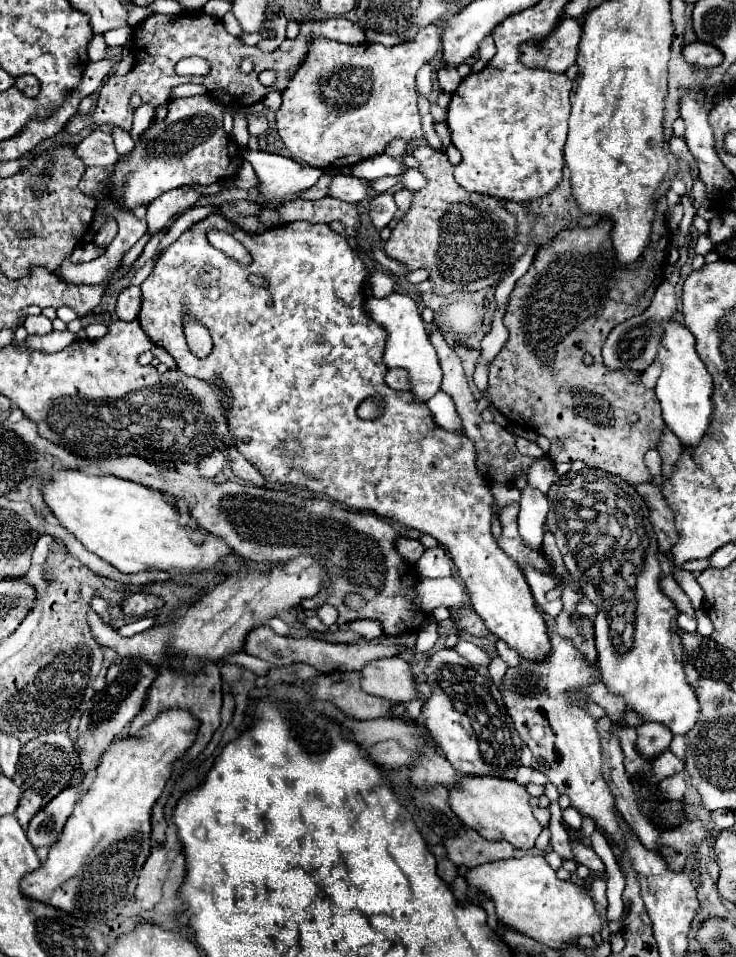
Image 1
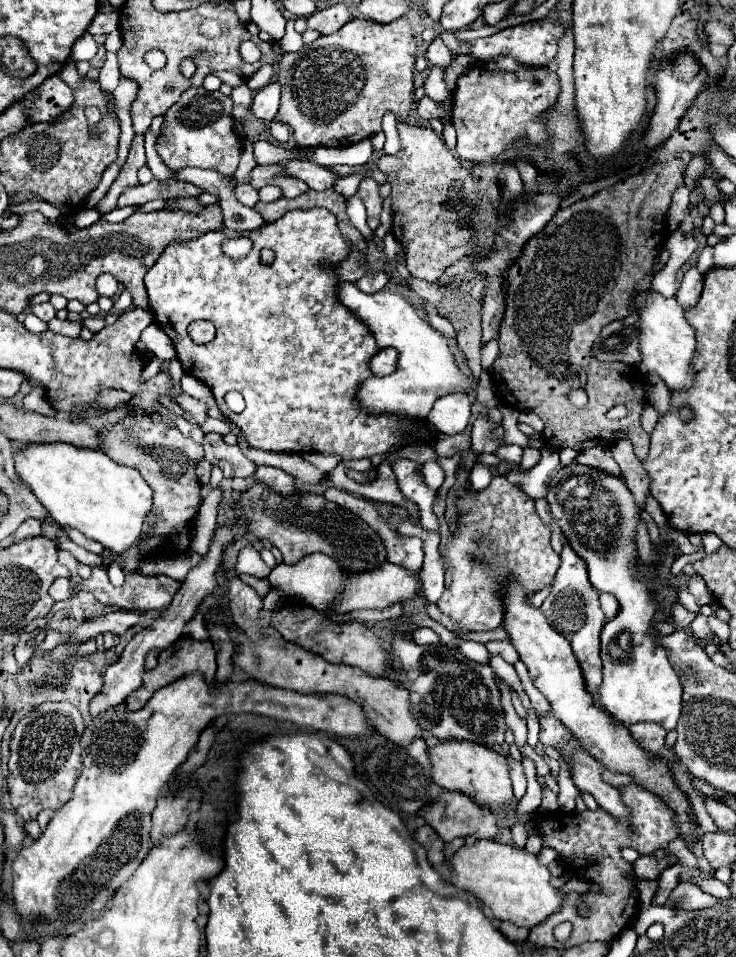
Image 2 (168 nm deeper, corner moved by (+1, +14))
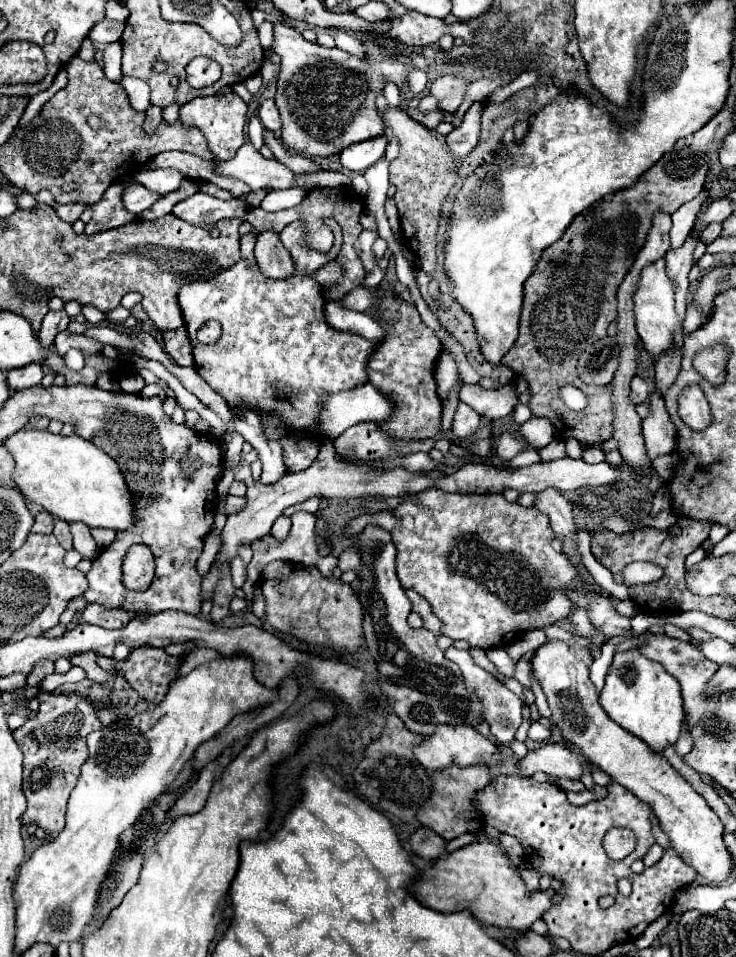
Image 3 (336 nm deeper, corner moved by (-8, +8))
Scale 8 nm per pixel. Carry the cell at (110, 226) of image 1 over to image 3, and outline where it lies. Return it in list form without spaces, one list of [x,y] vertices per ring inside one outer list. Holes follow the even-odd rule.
[[[149,105],[149,109],[147,109],[147,123],[145,123],[145,129],[147,129],[147,131],[153,131],[161,119],[163,119],[163,107]]]

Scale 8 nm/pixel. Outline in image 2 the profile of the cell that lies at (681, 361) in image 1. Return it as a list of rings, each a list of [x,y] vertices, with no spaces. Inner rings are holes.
[[[650,291],[648,303],[640,313],[638,329],[642,337],[642,361],[640,371],[654,371],[670,391],[686,391],[694,385],[696,371],[694,371],[694,353],[696,353],[696,339],[694,327],[686,321],[684,309],[676,301],[676,297],[662,297],[656,291]]]

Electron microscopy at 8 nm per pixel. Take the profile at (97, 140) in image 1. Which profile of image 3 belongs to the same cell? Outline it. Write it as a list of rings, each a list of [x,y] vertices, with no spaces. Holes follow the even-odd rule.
[[[195,193],[193,197],[175,205],[173,215],[193,225],[213,225],[225,217],[241,217],[247,211],[247,203],[241,199],[221,201],[205,193]]]

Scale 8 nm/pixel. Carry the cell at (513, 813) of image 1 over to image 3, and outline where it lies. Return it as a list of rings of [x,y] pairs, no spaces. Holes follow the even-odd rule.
[[[439,725],[435,729],[435,735],[431,733],[429,737],[425,737],[417,747],[413,747],[413,755],[415,759],[427,769],[427,771],[435,771],[435,769],[443,769],[449,763],[457,763],[461,767],[467,765],[487,765],[487,767],[497,767],[501,763],[501,755],[495,747],[495,743],[491,743],[487,737],[483,737],[481,733],[477,733],[477,729],[467,727],[467,725]]]

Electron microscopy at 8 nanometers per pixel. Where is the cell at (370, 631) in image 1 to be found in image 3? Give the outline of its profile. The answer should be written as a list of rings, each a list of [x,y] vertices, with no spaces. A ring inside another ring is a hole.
[[[353,545],[347,547],[347,549],[339,555],[339,569],[341,569],[341,571],[345,571],[345,569],[359,571],[359,569],[361,569],[360,556]]]

